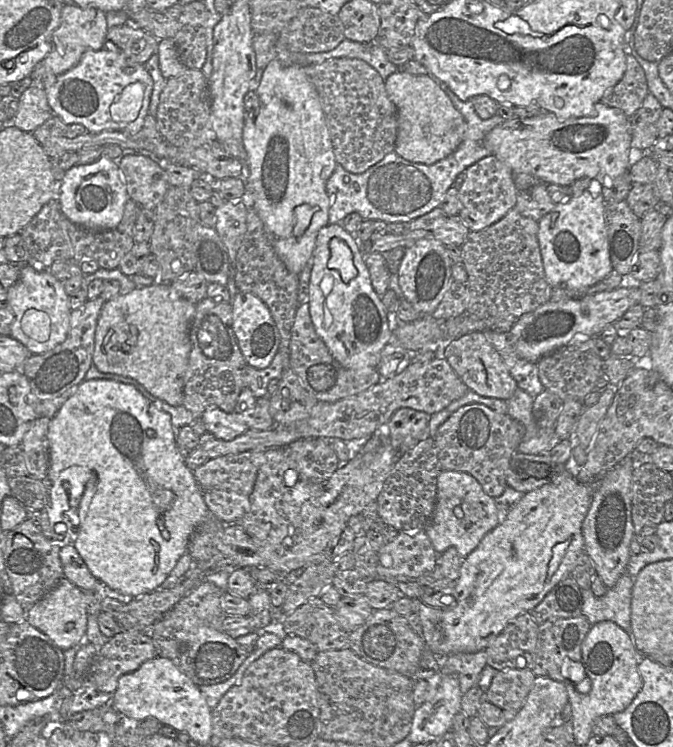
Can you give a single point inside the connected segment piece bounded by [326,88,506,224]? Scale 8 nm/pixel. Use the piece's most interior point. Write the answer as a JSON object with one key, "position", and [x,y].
{"position":[395,190]}

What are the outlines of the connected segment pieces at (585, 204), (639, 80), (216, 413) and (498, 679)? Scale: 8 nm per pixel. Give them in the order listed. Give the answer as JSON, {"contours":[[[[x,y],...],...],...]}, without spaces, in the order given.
{"contours":[[[[585,190],[582,194],[578,196],[570,196],[565,201],[557,203],[551,212],[546,214],[539,220],[538,242],[543,260],[545,278],[548,284],[553,289],[554,288],[565,289],[566,291],[569,291],[571,295],[586,295],[586,292],[590,287],[602,281],[610,274],[612,269],[614,269],[610,259],[609,241],[605,219],[605,201],[603,199],[602,194],[601,196],[593,197],[588,190]]],[[[632,53],[626,56],[626,70],[621,80],[605,93],[601,101],[620,109],[628,118],[633,117],[649,93],[642,66]]],[[[245,387],[239,394],[234,411],[226,413],[218,407],[208,407],[201,422],[215,438],[230,441],[251,429],[251,418],[257,398]]],[[[528,669],[498,671],[481,698],[477,716],[487,727],[501,728],[523,707],[534,679],[532,670]]]]}

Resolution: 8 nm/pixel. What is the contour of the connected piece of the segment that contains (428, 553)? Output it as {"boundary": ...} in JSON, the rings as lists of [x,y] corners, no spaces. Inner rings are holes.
{"boundary":[[[401,531],[378,551],[378,579],[393,583],[397,577],[418,579],[436,567],[437,555],[426,531]]]}

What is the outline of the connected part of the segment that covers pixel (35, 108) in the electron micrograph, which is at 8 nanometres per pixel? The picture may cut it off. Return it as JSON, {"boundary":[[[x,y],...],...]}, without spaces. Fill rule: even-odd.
{"boundary":[[[31,85],[18,101],[18,110],[13,123],[22,131],[33,133],[53,115],[43,86]]]}

